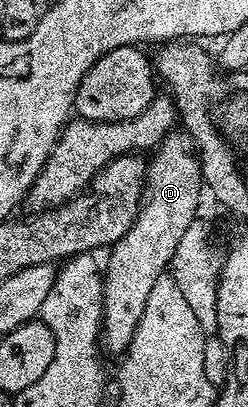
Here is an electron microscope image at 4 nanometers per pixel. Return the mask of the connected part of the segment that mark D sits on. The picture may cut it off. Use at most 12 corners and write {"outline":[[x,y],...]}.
{"outline":[[171,131],[142,206],[104,261],[100,345],[130,348],[204,194],[202,164]]}

